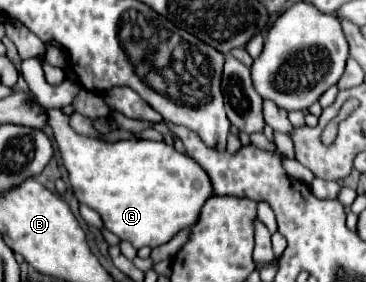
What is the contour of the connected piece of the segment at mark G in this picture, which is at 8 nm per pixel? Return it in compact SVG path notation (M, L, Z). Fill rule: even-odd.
M48 110L48 114L78 202L96 210L104 226L120 240L132 242L134 248L156 248L170 242L180 230L198 222L204 202L214 196L206 170L166 142L106 142L94 136L80 136L72 130L68 114L62 110Z

